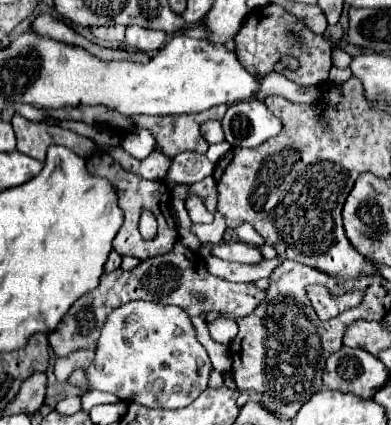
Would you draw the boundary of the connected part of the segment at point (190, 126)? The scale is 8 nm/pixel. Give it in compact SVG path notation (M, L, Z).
M222 104L222 106L214 106L214 108L210 108L206 112L198 112L198 114L180 114L180 116L134 116L132 118L132 124L134 124L134 128L148 128L148 130L152 130L156 134L156 150L158 152L164 152L170 158L174 158L176 154L186 152L186 150L206 154L208 142L200 136L200 124L206 122L206 120L220 120L226 110L228 110L228 106Z

